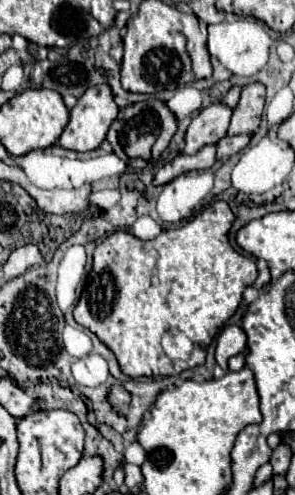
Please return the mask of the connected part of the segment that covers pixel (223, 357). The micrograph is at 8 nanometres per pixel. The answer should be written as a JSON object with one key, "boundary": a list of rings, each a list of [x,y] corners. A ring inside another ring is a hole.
{"boundary":[[[237,325],[223,327],[221,335],[217,337],[217,353],[215,353],[217,365],[227,373],[229,371],[229,367],[227,367],[229,357],[243,353],[245,347],[247,347],[247,335],[241,327],[237,327]]]}

